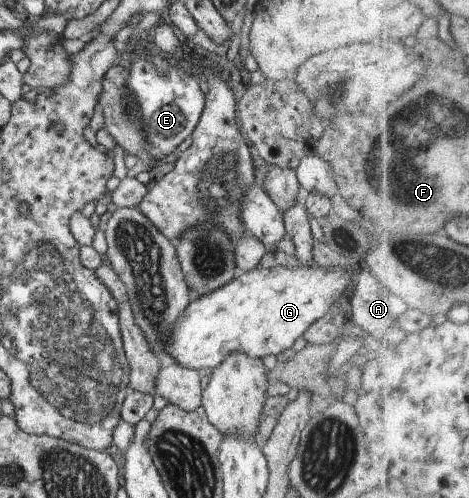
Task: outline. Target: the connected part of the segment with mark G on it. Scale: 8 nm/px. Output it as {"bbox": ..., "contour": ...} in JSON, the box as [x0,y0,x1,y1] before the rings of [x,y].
{"bbox":[164,266,352,373],"contour":[[[262,266],[256,267],[248,273],[237,273],[226,285],[194,297],[178,315],[174,321],[168,341],[164,345],[164,352],[167,353],[178,367],[196,370],[203,373],[204,369],[214,369],[216,365],[222,363],[226,355],[232,351],[244,353],[254,359],[262,359],[266,355],[278,355],[284,349],[292,346],[297,337],[300,337],[308,329],[311,323],[320,319],[330,305],[336,305],[337,300],[342,295],[346,283],[350,279],[348,273],[352,270],[324,267],[272,267],[266,269]]]}

